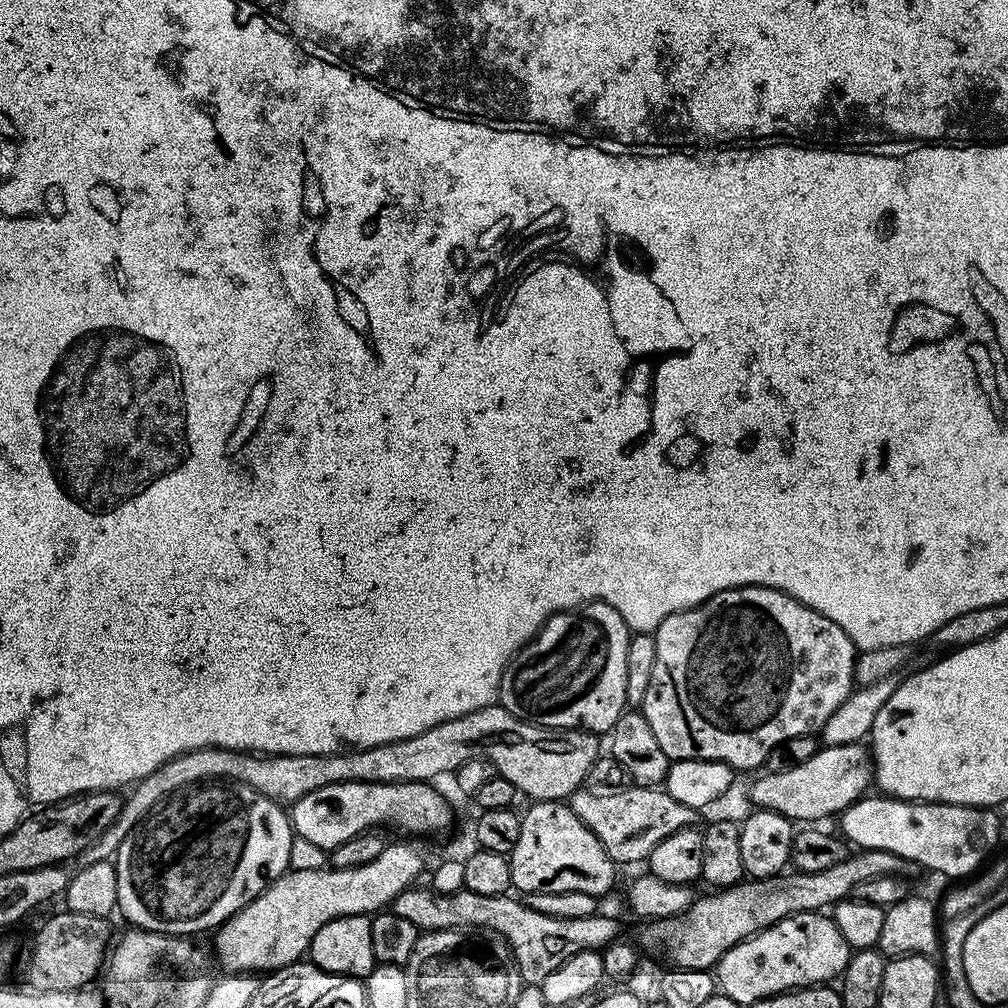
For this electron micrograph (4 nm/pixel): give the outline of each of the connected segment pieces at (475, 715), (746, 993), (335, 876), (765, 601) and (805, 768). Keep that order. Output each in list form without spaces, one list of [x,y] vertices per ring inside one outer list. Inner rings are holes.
[[[499,703],[491,704],[488,708],[479,708],[462,718],[454,718],[426,730],[422,734],[414,734],[414,738],[406,738],[389,744],[379,744],[369,748],[357,748],[346,752],[334,754],[298,754],[297,756],[269,756],[261,758],[256,754],[237,752],[230,748],[199,748],[193,752],[183,752],[181,756],[175,756],[168,760],[158,770],[154,770],[149,776],[143,776],[131,785],[132,793],[123,797],[120,805],[120,813],[115,822],[86,850],[82,850],[75,856],[76,868],[94,866],[94,862],[112,860],[116,852],[122,846],[126,834],[138,821],[144,819],[161,800],[178,792],[182,788],[190,788],[201,782],[224,782],[245,784],[250,790],[270,798],[275,804],[291,806],[296,804],[306,794],[314,794],[314,790],[322,790],[326,786],[345,784],[346,782],[370,782],[371,784],[419,784],[421,782],[436,782],[443,772],[455,773],[462,762],[474,760],[489,760],[496,767],[497,773],[506,782],[515,786],[517,793],[529,796],[529,801],[539,802],[542,800],[563,801],[572,795],[577,788],[587,781],[590,766],[602,754],[602,748],[595,735],[578,728],[544,728],[541,724],[531,724],[529,720],[519,720],[514,714],[510,714]]]
[[[799,912],[736,944],[714,969],[719,991],[742,1006],[750,1006],[770,996],[824,986],[832,979],[843,977],[853,949],[849,948],[846,938],[842,938],[835,919],[824,915],[828,914]]]
[[[385,843],[382,854],[374,862],[359,864],[353,868],[333,868],[325,866],[318,870],[289,870],[265,888],[258,898],[224,921],[215,929],[216,956],[223,971],[228,974],[268,974],[278,968],[286,968],[297,963],[300,956],[309,951],[314,934],[326,926],[326,922],[343,916],[368,916],[387,909],[407,888],[413,887],[424,868],[424,852],[416,844]]]
[[[745,586],[743,588],[728,588],[724,592],[714,594],[710,599],[696,608],[691,608],[678,614],[670,614],[655,630],[656,653],[654,654],[654,674],[650,674],[650,686],[646,686],[646,698],[642,711],[646,722],[650,722],[650,730],[654,730],[654,738],[658,738],[658,746],[666,750],[669,761],[673,760],[709,760],[729,764],[733,770],[740,768],[748,772],[751,768],[763,769],[768,762],[770,750],[774,750],[782,742],[790,738],[816,734],[823,729],[824,724],[846,702],[846,698],[854,690],[856,684],[856,644],[842,630],[842,626],[830,622],[813,608],[808,608],[794,597],[779,592],[776,588],[761,588]]]
[[[863,743],[820,746],[814,758],[806,758],[806,762],[800,762],[790,770],[765,771],[760,775],[764,776],[758,777],[748,792],[757,809],[777,812],[793,822],[820,822],[816,820],[824,820],[827,816],[839,817],[873,787],[874,765],[869,749]]]

